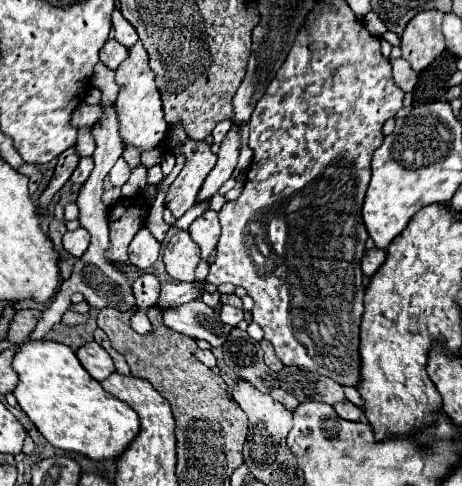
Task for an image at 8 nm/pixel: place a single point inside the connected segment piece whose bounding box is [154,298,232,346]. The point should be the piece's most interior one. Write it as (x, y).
(195, 319)

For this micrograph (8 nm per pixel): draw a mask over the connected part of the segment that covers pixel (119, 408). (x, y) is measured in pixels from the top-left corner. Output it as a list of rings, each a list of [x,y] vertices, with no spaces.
[[[36,340],[28,342],[18,348],[12,368],[18,372],[18,386],[14,388],[14,396],[20,404],[20,408],[28,414],[32,424],[38,428],[38,432],[56,448],[66,450],[66,452],[76,452],[82,454],[94,462],[102,460],[116,460],[118,456],[124,454],[124,450],[130,446],[130,442],[138,436],[140,432],[140,418],[128,404],[122,400],[114,398],[108,394],[98,380],[94,380],[78,362],[76,354],[60,342],[50,342],[50,340]]]

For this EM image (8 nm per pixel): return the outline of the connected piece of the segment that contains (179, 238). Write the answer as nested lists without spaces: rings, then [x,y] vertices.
[[[176,232],[164,248],[164,266],[166,272],[178,282],[192,282],[194,270],[200,262],[200,250],[190,238],[190,232]]]

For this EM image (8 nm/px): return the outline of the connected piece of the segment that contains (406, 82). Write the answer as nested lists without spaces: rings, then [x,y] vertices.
[[[398,58],[398,60],[392,60],[392,68],[394,68],[396,84],[404,92],[412,92],[412,88],[416,86],[416,80],[418,80],[418,74],[412,70],[412,66],[404,58]]]

